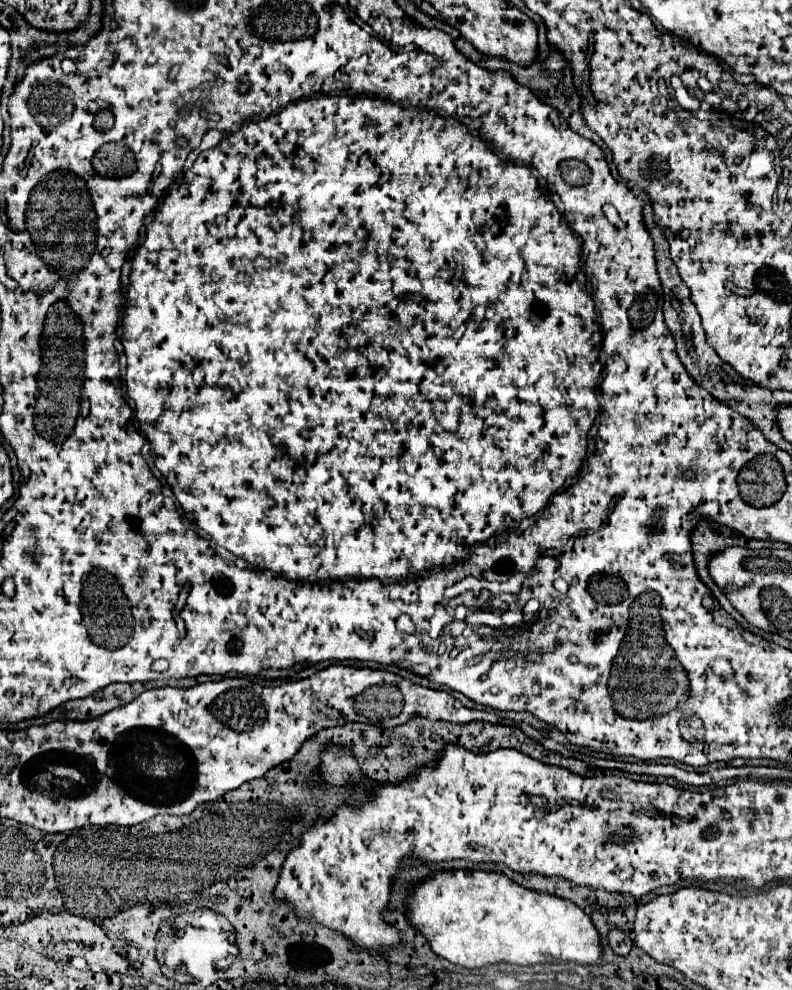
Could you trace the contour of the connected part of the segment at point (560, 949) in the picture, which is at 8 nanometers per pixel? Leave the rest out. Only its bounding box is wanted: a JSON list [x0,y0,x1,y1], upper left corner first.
[407,871,603,969]

